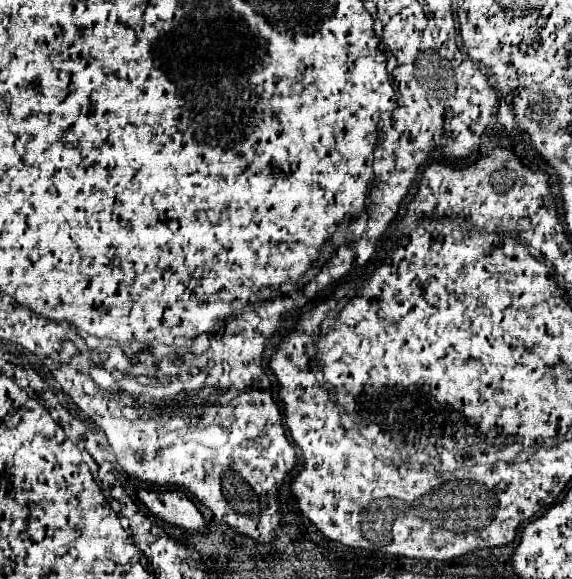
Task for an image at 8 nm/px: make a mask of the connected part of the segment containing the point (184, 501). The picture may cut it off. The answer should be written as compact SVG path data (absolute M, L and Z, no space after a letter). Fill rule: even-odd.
M138 491L150 513L186 531L206 531L208 525L196 505L182 491Z

